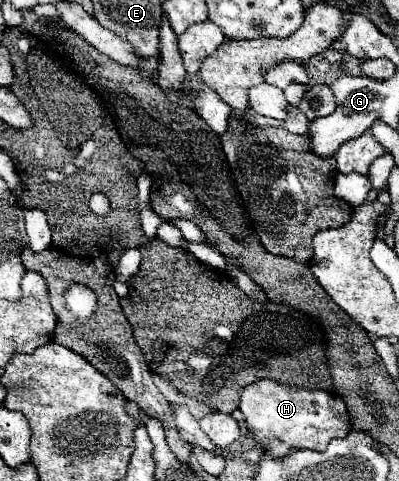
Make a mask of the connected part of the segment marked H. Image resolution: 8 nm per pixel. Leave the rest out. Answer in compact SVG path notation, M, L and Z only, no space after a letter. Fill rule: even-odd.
M260 380L246 390L242 390L240 410L246 420L248 432L260 444L262 450L274 456L286 456L292 450L310 448L310 450L326 450L330 440L348 436L350 420L346 412L346 404L340 396L324 390L304 390L280 386L274 380Z

